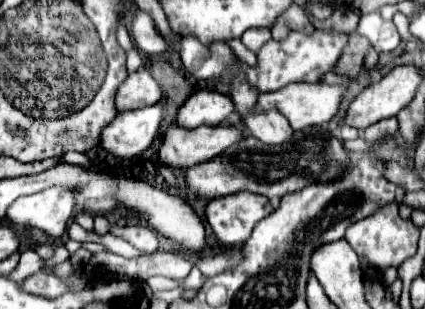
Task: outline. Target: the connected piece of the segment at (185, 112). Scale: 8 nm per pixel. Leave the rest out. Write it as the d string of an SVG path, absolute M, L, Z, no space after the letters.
M196 91L192 93L176 115L176 125L194 129L200 125L220 125L234 113L234 103L228 95L218 91Z

